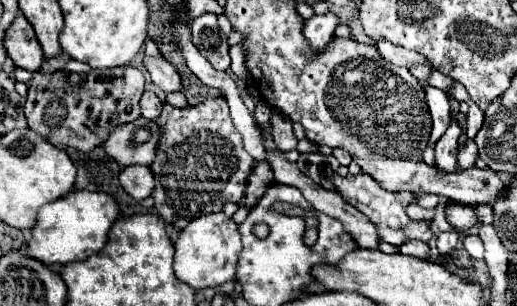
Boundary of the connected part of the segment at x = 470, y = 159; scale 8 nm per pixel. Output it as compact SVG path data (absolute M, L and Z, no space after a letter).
M467 140L463 148L459 148L459 170L471 168L477 158L477 146L473 140Z

